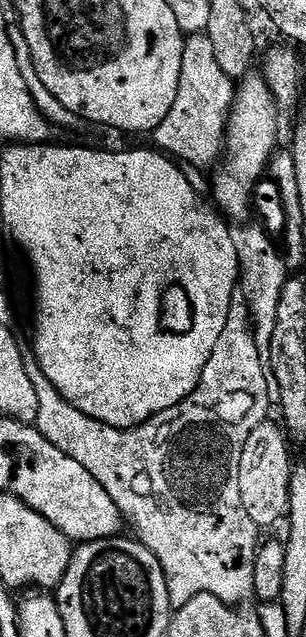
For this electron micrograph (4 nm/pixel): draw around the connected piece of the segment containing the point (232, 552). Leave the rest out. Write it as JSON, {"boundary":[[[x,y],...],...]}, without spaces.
{"boundary":[[[242,225],[241,227],[243,228],[241,230],[236,229],[232,236],[237,256],[239,294],[235,294],[231,298],[231,310],[227,310],[227,326],[223,326],[223,334],[219,334],[219,342],[215,342],[215,350],[211,350],[211,358],[207,358],[207,366],[203,366],[203,374],[199,378],[195,390],[183,402],[171,406],[171,410],[163,410],[163,414],[151,418],[145,424],[141,424],[137,428],[112,428],[87,414],[83,414],[83,410],[75,410],[75,406],[68,404],[59,394],[59,390],[55,390],[55,386],[51,386],[51,382],[47,378],[47,374],[43,374],[35,354],[31,350],[27,350],[29,346],[28,341],[23,338],[19,339],[19,348],[26,350],[23,354],[23,366],[27,369],[27,375],[30,376],[31,383],[35,386],[35,395],[39,397],[39,418],[35,425],[36,428],[45,435],[47,442],[51,442],[59,450],[63,450],[63,454],[75,458],[75,462],[79,462],[79,466],[84,466],[87,470],[91,470],[91,474],[97,479],[99,486],[103,486],[103,490],[107,490],[107,494],[115,502],[115,506],[119,506],[122,517],[128,523],[130,520],[137,527],[137,532],[135,532],[136,539],[140,540],[142,544],[150,546],[158,546],[157,544],[161,543],[173,544],[173,560],[162,559],[161,565],[167,578],[169,606],[174,611],[182,609],[187,600],[203,593],[211,594],[225,604],[234,606],[240,605],[239,602],[243,601],[247,596],[249,598],[254,595],[254,566],[259,547],[259,539],[257,540],[259,527],[248,517],[247,512],[244,510],[243,501],[240,498],[239,466],[243,455],[243,446],[246,445],[247,438],[251,435],[251,430],[254,430],[260,423],[265,422],[270,415],[268,414],[269,396],[271,400],[278,394],[275,376],[267,373],[267,369],[271,360],[270,346],[272,333],[276,325],[276,310],[279,306],[282,288],[289,278],[289,268],[281,255],[276,241],[268,231],[262,225],[261,227],[247,225]]]}

